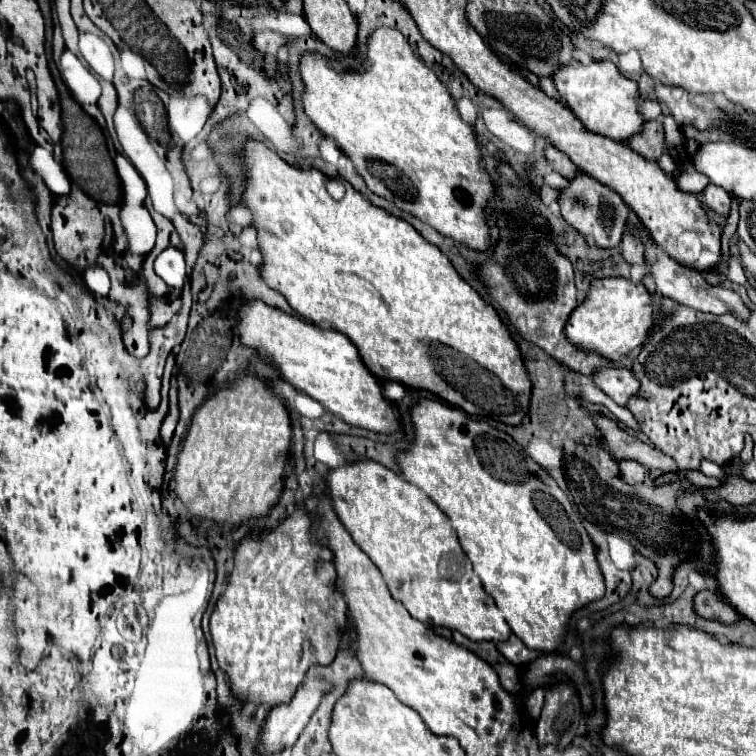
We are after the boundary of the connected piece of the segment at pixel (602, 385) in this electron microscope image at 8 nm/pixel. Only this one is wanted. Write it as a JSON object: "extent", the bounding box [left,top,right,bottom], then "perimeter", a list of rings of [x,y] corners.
{"extent":[591,369,639,405],"perimeter":[[[601,369],[601,373],[593,373],[591,379],[617,405],[625,405],[631,395],[639,393],[639,381],[629,369]]]}

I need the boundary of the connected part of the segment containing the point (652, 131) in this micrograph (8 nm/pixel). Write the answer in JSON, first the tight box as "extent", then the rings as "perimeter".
{"extent":[627,121,663,161],"perimeter":[[[647,121],[643,125],[643,133],[633,135],[627,145],[639,153],[641,157],[649,159],[649,161],[657,161],[663,153],[663,125],[659,121]]]}

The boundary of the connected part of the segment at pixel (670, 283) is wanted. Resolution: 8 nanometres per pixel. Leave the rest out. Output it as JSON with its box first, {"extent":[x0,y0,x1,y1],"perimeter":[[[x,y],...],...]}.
{"extent":[627,221,749,319],"perimeter":[[[627,221],[627,231],[629,231],[629,233],[637,233],[637,235],[641,237],[641,241],[643,241],[645,247],[651,247],[651,249],[657,251],[657,259],[655,259],[655,263],[651,263],[649,273],[655,277],[655,287],[657,287],[657,293],[659,293],[659,295],[671,297],[673,301],[677,301],[677,303],[681,303],[681,305],[687,305],[687,307],[691,307],[691,309],[703,311],[703,313],[723,315],[723,313],[731,311],[731,313],[737,315],[739,319],[747,319],[747,317],[749,317],[749,309],[743,305],[743,301],[739,299],[739,295],[737,295],[735,291],[725,289],[725,287],[721,287],[721,285],[717,285],[717,287],[715,287],[715,285],[709,285],[699,271],[691,271],[691,269],[685,269],[683,265],[679,265],[675,259],[671,259],[669,255],[665,255],[665,253],[649,239],[647,231],[645,231],[641,225]]]}

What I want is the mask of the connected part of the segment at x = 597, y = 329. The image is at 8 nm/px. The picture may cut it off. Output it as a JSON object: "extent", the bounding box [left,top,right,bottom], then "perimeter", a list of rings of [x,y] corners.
{"extent":[565,277,657,361],"perimeter":[[[623,277],[593,279],[587,299],[573,309],[565,325],[565,337],[569,337],[569,341],[579,349],[587,349],[609,361],[619,361],[645,343],[645,337],[655,323],[657,307],[653,303],[653,295],[643,283],[633,283]]]}

